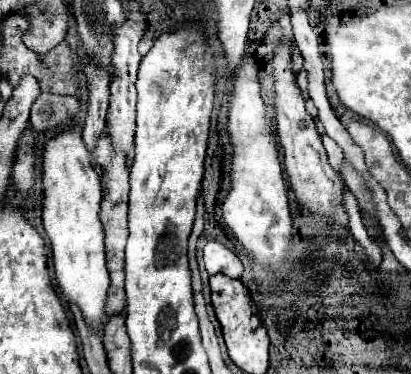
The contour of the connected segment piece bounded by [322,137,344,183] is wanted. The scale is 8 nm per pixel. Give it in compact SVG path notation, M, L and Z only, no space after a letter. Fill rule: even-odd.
M322 137L322 143L327 152L328 161L333 170L339 175L340 180L344 183L341 175L341 165L344 159L342 149L329 137Z

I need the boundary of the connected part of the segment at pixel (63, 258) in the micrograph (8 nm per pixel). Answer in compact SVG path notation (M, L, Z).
M72 126L62 130L42 148L42 222L52 244L54 270L62 296L80 306L92 328L102 326L110 286L104 256L104 230L98 218L100 200L100 176L90 164L90 152L82 142L82 128Z

